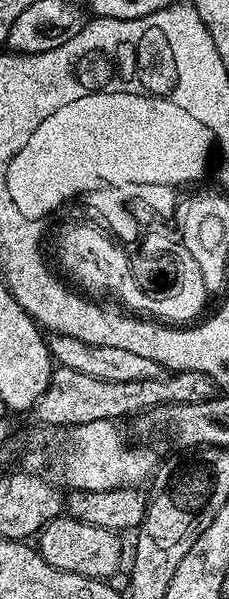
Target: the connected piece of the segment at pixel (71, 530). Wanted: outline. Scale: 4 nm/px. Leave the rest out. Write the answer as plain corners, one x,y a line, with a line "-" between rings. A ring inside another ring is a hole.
60,514
56,520
50,520
37,537
37,550
57,570
69,570
69,574
81,574
85,578
107,580
114,577
124,567
123,544
120,533
111,532
89,522
74,520
69,514

